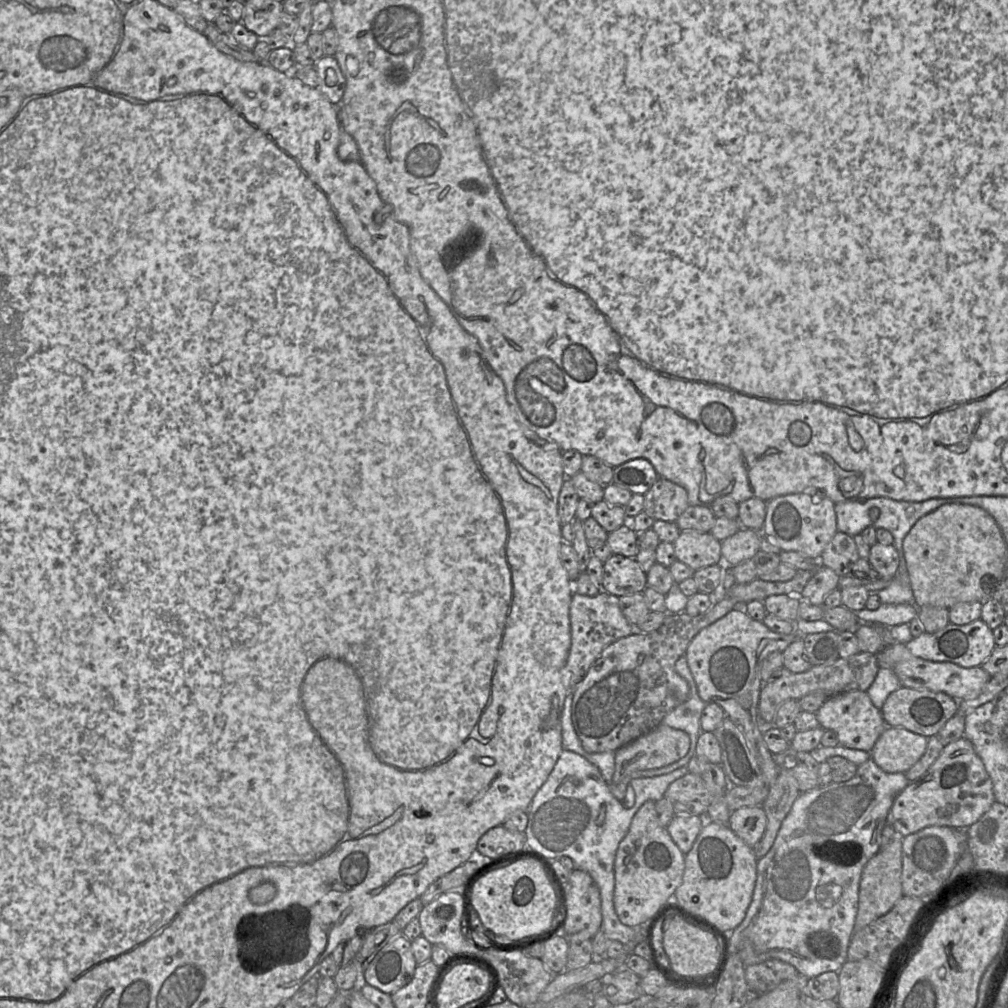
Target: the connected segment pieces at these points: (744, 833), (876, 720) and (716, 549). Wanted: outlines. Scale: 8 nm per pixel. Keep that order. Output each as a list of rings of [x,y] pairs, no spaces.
[[[761,806],[742,807],[730,814],[730,829],[748,846],[753,848],[762,838],[767,817]]]
[[[849,691],[828,698],[815,714],[820,727],[836,733],[840,745],[867,752],[872,750],[886,727],[893,727],[886,725],[867,691]]]
[[[684,530],[673,545],[677,560],[696,571],[723,562],[721,542],[710,532]]]

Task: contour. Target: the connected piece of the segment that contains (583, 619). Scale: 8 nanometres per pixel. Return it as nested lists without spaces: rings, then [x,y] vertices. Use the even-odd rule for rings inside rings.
[[[601,591],[597,596],[590,597],[574,594],[570,605],[571,647],[563,668],[563,684],[567,694],[574,693],[576,687],[585,678],[593,663],[599,658],[601,652],[615,641],[633,634],[633,625],[623,615],[620,608],[619,597]]]

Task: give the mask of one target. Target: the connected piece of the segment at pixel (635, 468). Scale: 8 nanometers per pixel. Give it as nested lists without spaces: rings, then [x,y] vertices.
[[[633,459],[613,468],[612,483],[632,494],[646,494],[657,479],[655,468],[646,459]]]

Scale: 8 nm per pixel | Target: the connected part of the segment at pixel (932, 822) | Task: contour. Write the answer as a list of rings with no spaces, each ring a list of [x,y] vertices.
[[[961,738],[944,746],[925,775],[899,792],[888,813],[887,823],[900,836],[907,836],[931,826],[966,830],[986,813],[995,797],[993,784],[971,741]]]

